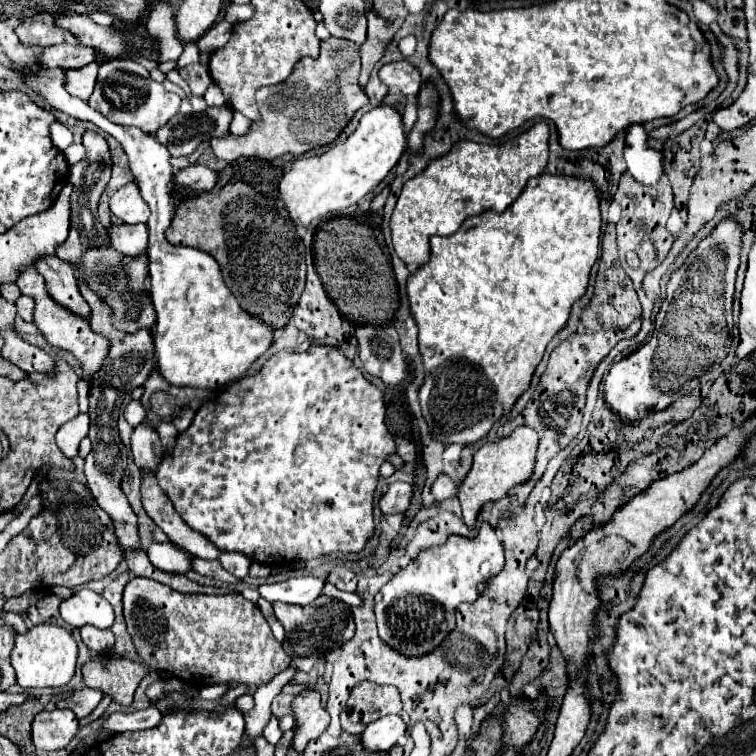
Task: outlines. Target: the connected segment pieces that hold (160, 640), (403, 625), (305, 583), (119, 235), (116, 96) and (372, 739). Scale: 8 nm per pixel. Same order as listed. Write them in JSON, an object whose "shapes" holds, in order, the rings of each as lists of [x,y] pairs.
{"shapes":[[[[132,577],[124,587],[122,603],[138,655],[154,671],[168,671],[198,689],[234,681],[260,687],[290,665],[260,609],[240,593],[190,595],[148,577]]],[[[482,523],[476,539],[450,535],[444,545],[422,551],[416,561],[412,561],[408,567],[404,567],[400,573],[396,573],[376,593],[374,613],[376,613],[380,639],[384,639],[384,643],[388,643],[392,649],[396,649],[408,657],[420,657],[420,655],[432,653],[454,631],[458,603],[474,603],[480,595],[478,587],[488,585],[488,581],[494,575],[498,575],[502,571],[502,567],[504,567],[504,549],[502,549],[494,529],[488,523]]],[[[290,577],[280,583],[260,585],[258,591],[270,603],[282,601],[282,603],[292,603],[292,605],[308,605],[320,595],[322,585],[324,581],[316,577]]],[[[146,223],[112,225],[110,227],[110,247],[118,249],[124,255],[144,255],[148,247]]],[[[120,57],[120,59],[108,59],[100,63],[96,87],[88,103],[104,117],[108,117],[112,123],[134,125],[146,133],[156,133],[178,113],[180,97],[176,93],[168,93],[162,83],[156,83],[150,77],[146,67],[142,67],[132,59]]],[[[382,717],[366,727],[366,731],[362,733],[362,745],[370,751],[390,751],[404,733],[406,723],[402,717]]]]}

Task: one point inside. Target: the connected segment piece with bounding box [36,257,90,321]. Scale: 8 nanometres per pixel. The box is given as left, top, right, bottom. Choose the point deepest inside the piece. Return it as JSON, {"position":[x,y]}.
{"position":[59,276]}

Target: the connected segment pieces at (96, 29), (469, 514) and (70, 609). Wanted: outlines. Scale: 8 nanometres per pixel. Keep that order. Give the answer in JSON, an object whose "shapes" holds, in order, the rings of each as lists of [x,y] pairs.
{"shapes":[[[[60,15],[58,25],[70,29],[80,45],[94,47],[106,57],[124,55],[124,41],[114,27],[100,27],[88,15]]],[[[516,427],[516,431],[510,437],[500,439],[496,443],[486,443],[482,449],[476,451],[472,469],[468,471],[466,479],[460,483],[458,489],[464,523],[470,529],[474,529],[476,517],[486,503],[500,501],[502,497],[506,497],[506,493],[512,487],[526,483],[532,477],[534,463],[536,463],[536,449],[538,449],[538,433],[530,427]]],[[[78,589],[72,597],[64,599],[60,605],[60,615],[70,627],[78,629],[84,625],[110,629],[114,623],[112,605],[90,589]]]]}

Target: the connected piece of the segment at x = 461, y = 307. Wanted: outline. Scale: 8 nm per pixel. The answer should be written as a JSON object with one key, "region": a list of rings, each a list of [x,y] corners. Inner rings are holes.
{"region":[[[542,173],[542,175],[532,177],[528,181],[522,195],[504,213],[486,211],[482,215],[468,217],[454,235],[430,239],[432,257],[414,275],[410,275],[406,289],[408,289],[408,299],[410,299],[410,311],[418,323],[418,345],[420,345],[420,355],[422,355],[424,369],[426,369],[426,379],[424,379],[424,385],[420,389],[420,405],[422,405],[422,413],[424,413],[434,437],[440,437],[440,441],[444,441],[448,445],[452,445],[452,443],[472,445],[472,443],[484,439],[490,433],[492,425],[512,411],[518,397],[530,387],[532,375],[534,375],[538,363],[542,361],[546,345],[552,341],[552,337],[560,329],[564,329],[564,325],[570,317],[572,305],[586,293],[590,269],[592,269],[594,261],[598,259],[600,225],[602,225],[600,189],[596,187],[596,183],[592,183],[592,179],[574,177],[574,175]]]}

